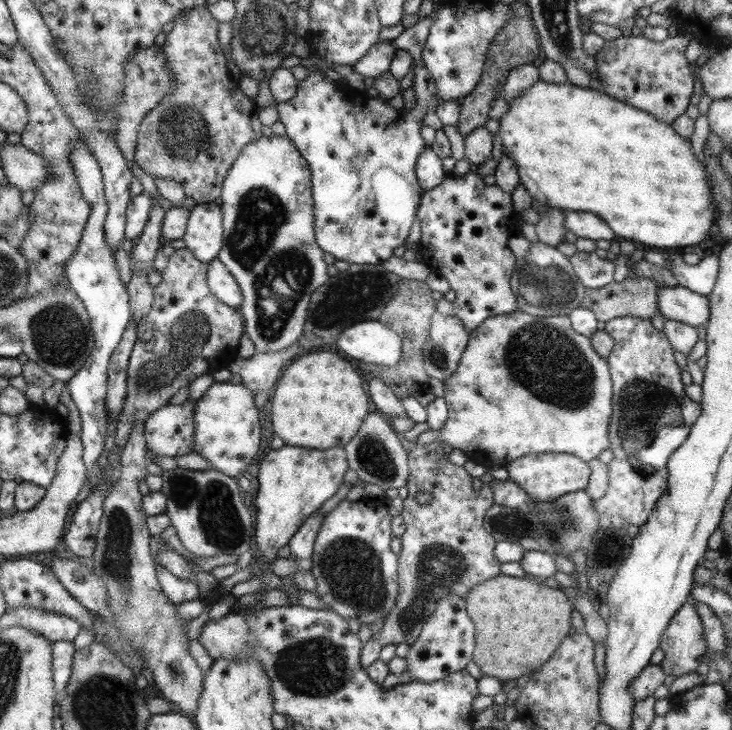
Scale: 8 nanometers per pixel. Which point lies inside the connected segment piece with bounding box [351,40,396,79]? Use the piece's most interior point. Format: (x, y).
(377, 60)

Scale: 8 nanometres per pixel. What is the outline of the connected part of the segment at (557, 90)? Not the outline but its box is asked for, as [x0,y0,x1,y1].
[497,80,715,248]

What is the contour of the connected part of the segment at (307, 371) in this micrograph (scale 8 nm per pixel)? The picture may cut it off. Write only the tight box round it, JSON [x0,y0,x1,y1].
[271,352,369,450]

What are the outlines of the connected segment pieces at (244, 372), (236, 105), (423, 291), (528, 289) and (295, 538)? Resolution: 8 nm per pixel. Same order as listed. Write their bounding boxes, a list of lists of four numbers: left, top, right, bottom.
[[226,344,301,396],[134,4,262,203],[365,277,437,399],[512,241,587,317],[287,513,325,564]]

